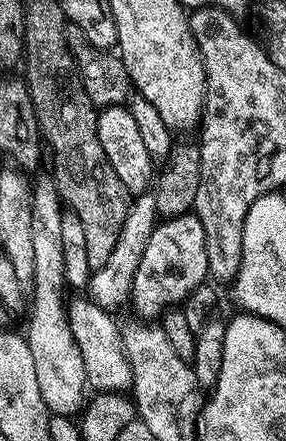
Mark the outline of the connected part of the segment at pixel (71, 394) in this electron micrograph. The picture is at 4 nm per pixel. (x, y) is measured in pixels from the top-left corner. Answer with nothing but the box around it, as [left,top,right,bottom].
[27,176,87,417]

